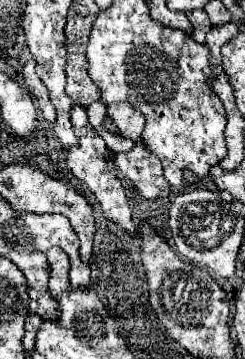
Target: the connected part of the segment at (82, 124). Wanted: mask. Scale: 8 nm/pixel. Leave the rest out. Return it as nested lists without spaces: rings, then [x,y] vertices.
[[[80,105],[74,107],[72,125],[74,125],[74,135],[78,137],[80,145],[78,145],[78,149],[66,149],[66,153],[70,153],[70,155],[66,155],[68,169],[74,173],[74,177],[78,177],[82,183],[86,183],[86,187],[94,193],[94,197],[98,199],[98,203],[102,205],[102,209],[106,209],[104,211],[106,219],[114,221],[116,225],[120,225],[126,233],[130,233],[134,237],[136,225],[132,223],[132,217],[130,217],[128,197],[126,197],[126,191],[122,187],[122,181],[118,177],[118,167],[114,165],[114,161],[110,161],[112,159],[112,153],[106,147],[104,139],[90,127],[90,121],[86,117],[86,109],[84,107],[80,107]]]

